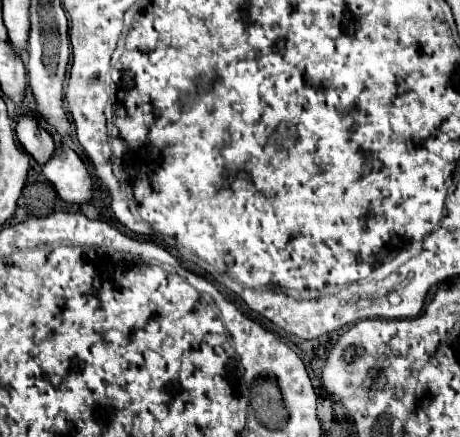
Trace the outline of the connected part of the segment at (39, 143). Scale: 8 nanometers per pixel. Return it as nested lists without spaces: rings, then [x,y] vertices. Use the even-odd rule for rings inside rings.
[[[23,113],[17,121],[17,139],[21,147],[39,163],[47,163],[53,157],[55,143],[51,135],[39,127],[39,119]]]

